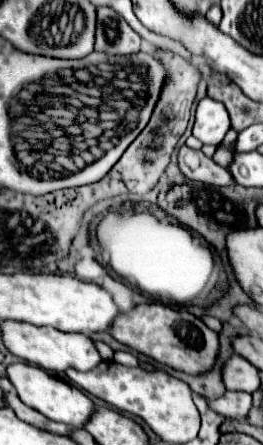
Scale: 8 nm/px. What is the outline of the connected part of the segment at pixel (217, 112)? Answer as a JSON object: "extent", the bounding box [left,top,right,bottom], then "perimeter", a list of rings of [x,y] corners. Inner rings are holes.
{"extent":[194,98,228,146],"perimeter":[[[202,98],[198,108],[196,108],[196,122],[194,122],[194,136],[202,144],[212,144],[218,146],[226,132],[228,132],[228,112],[222,102],[216,102],[212,98]]]}

